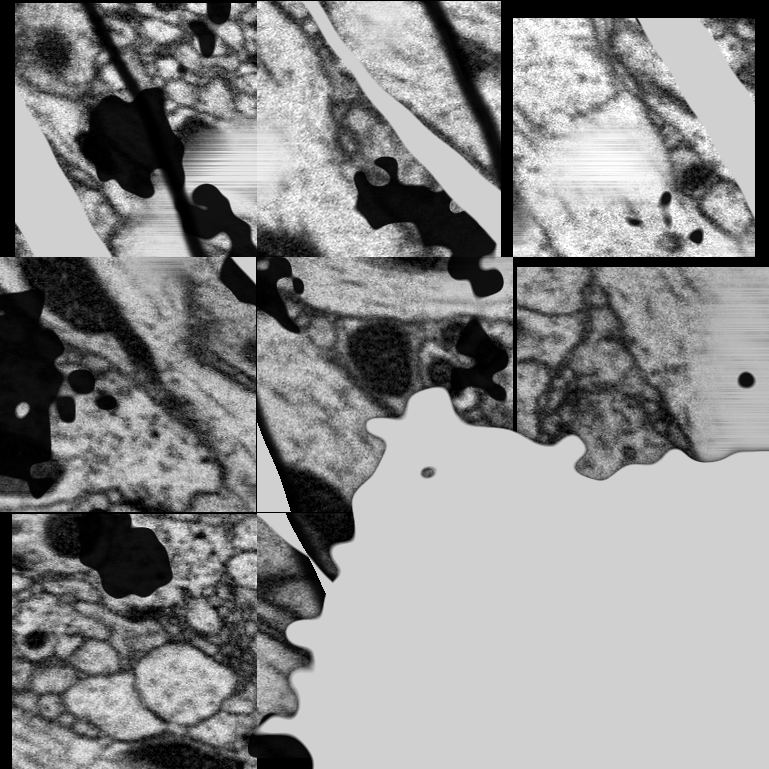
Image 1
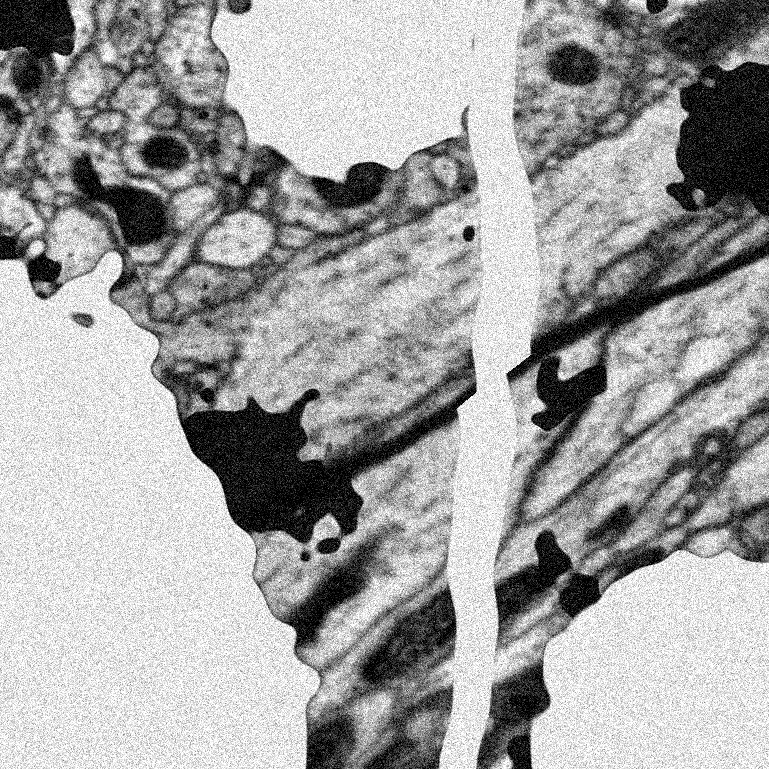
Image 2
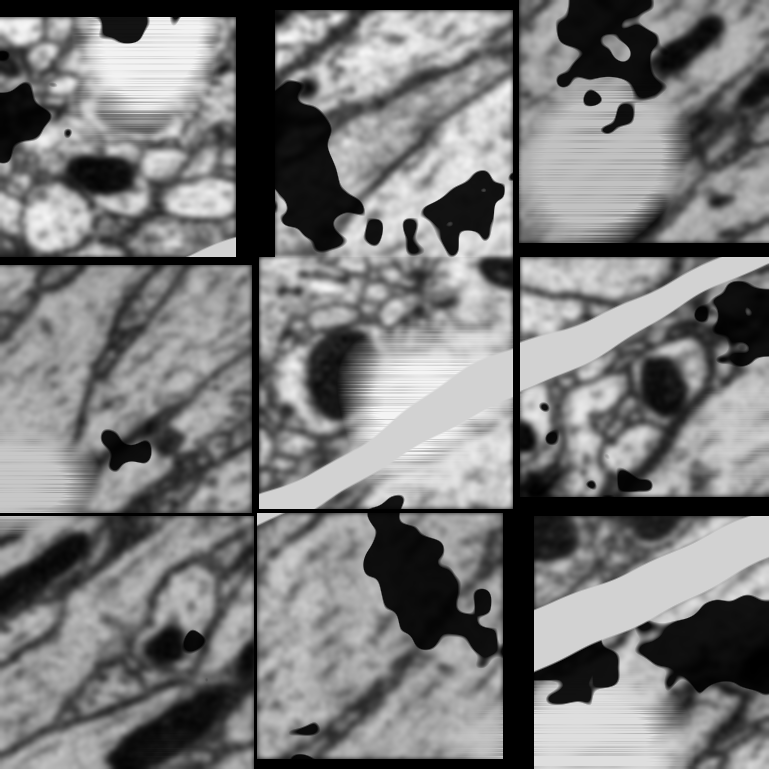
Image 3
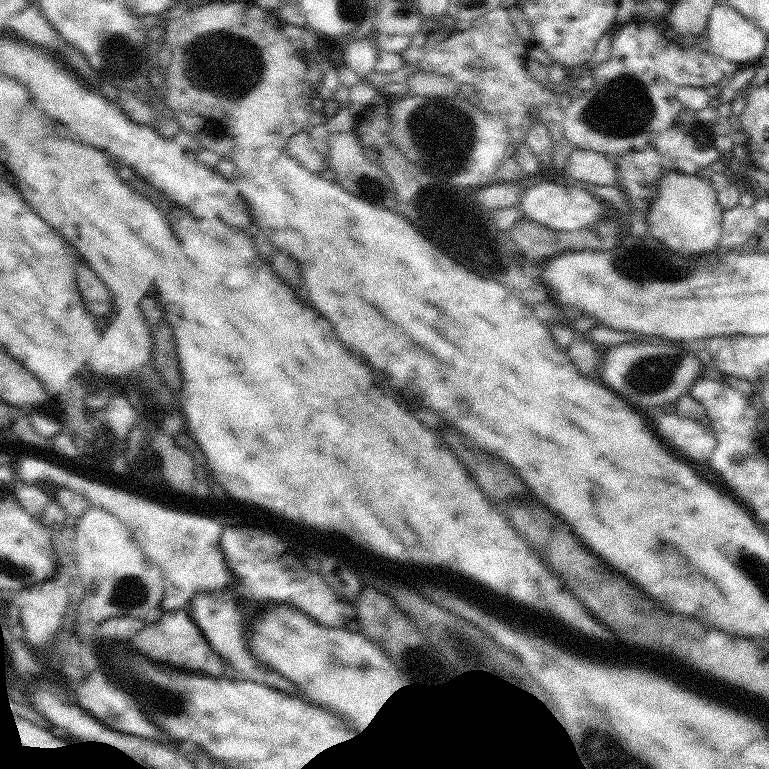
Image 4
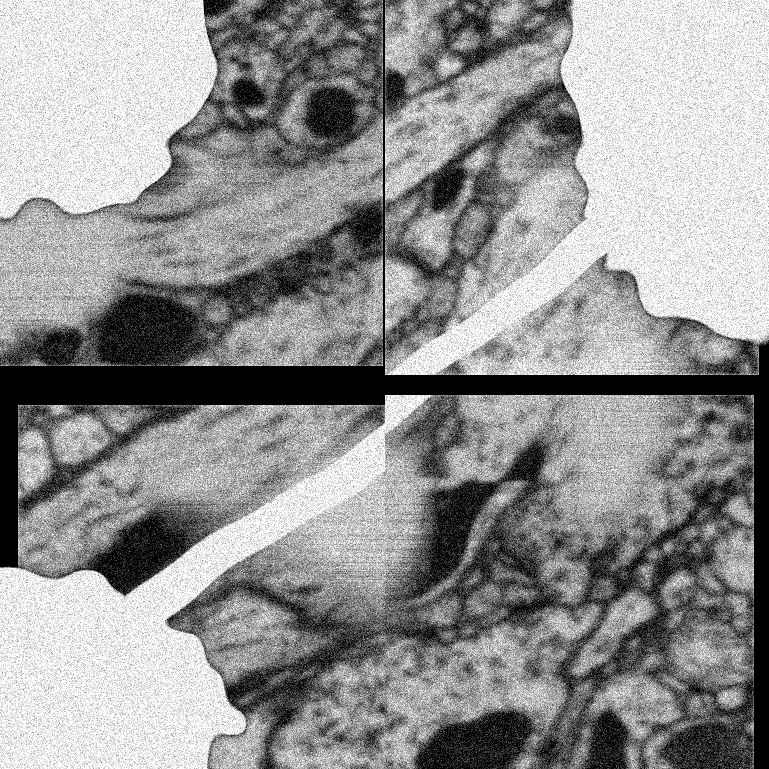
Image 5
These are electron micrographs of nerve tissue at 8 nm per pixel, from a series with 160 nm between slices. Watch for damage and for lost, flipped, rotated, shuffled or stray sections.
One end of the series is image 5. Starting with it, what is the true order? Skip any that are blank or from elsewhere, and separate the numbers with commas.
5, 1, 4, 3, 2

